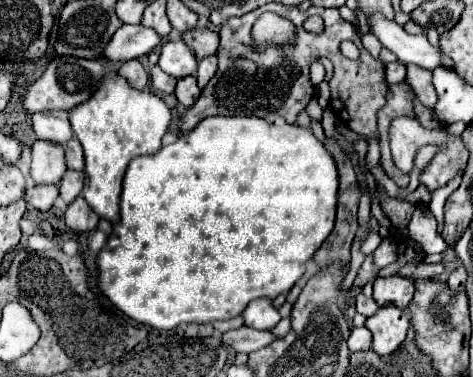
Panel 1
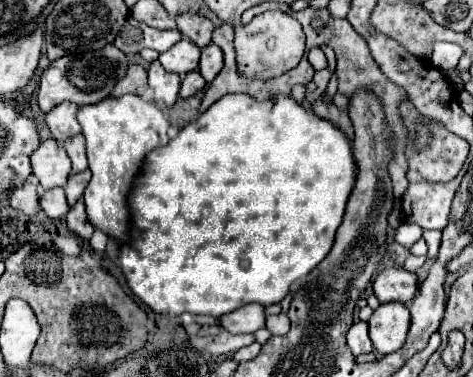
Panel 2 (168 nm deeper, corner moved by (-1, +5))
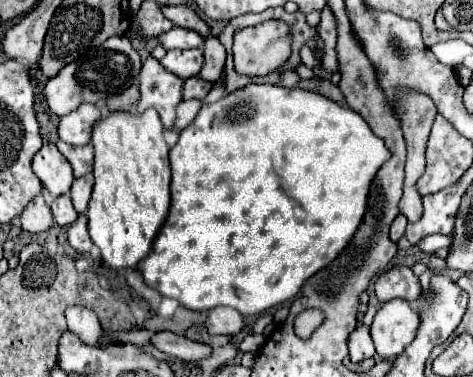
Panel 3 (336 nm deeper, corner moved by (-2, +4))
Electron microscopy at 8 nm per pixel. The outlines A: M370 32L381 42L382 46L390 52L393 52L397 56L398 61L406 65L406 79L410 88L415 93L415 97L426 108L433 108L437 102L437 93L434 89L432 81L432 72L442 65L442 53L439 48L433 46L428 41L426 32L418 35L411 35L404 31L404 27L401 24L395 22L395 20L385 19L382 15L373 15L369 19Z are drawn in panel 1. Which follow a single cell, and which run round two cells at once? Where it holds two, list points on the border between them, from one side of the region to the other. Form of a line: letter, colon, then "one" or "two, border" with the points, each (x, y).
A: two, border (405, 64), (410, 62), (416, 63), (431, 72)

